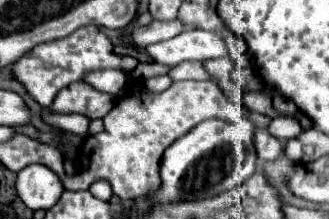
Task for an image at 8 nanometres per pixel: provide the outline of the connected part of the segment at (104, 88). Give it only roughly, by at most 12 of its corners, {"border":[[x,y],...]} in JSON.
{"border":[[90,71],[82,77],[96,91],[120,95],[126,73]]}

